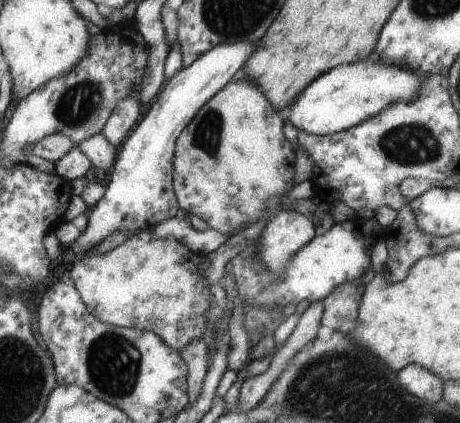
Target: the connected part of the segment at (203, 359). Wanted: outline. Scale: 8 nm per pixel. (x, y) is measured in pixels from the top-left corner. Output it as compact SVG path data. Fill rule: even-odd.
M205 341L191 343L184 348L181 356L188 364L189 403L194 403L202 393L203 381L210 367Z

